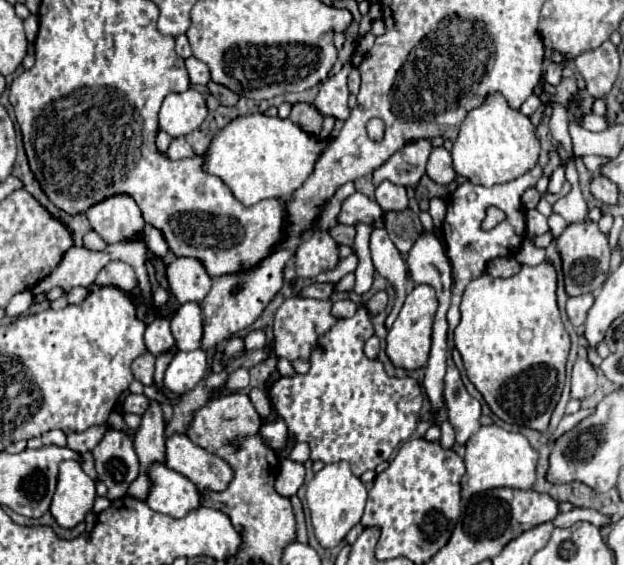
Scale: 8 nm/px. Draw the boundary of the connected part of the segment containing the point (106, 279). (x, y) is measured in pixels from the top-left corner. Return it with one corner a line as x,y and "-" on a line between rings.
110,261
102,271
100,271
100,279
96,279
96,285
100,287
118,287
126,293
130,293
136,285
136,273
134,269
130,269
130,265
122,263
122,261

